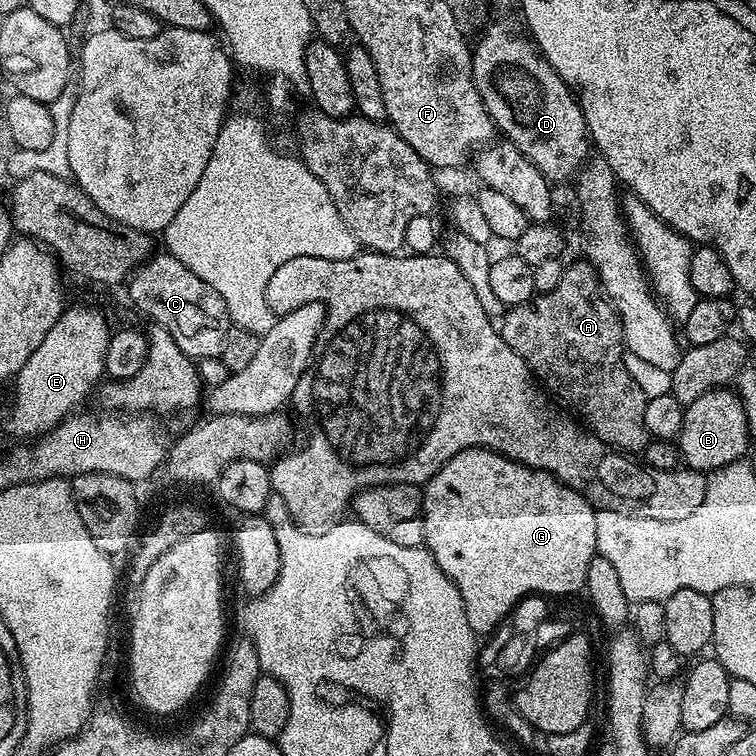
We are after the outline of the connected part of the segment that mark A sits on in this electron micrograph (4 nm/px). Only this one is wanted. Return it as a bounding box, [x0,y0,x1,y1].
[498,258,650,454]

